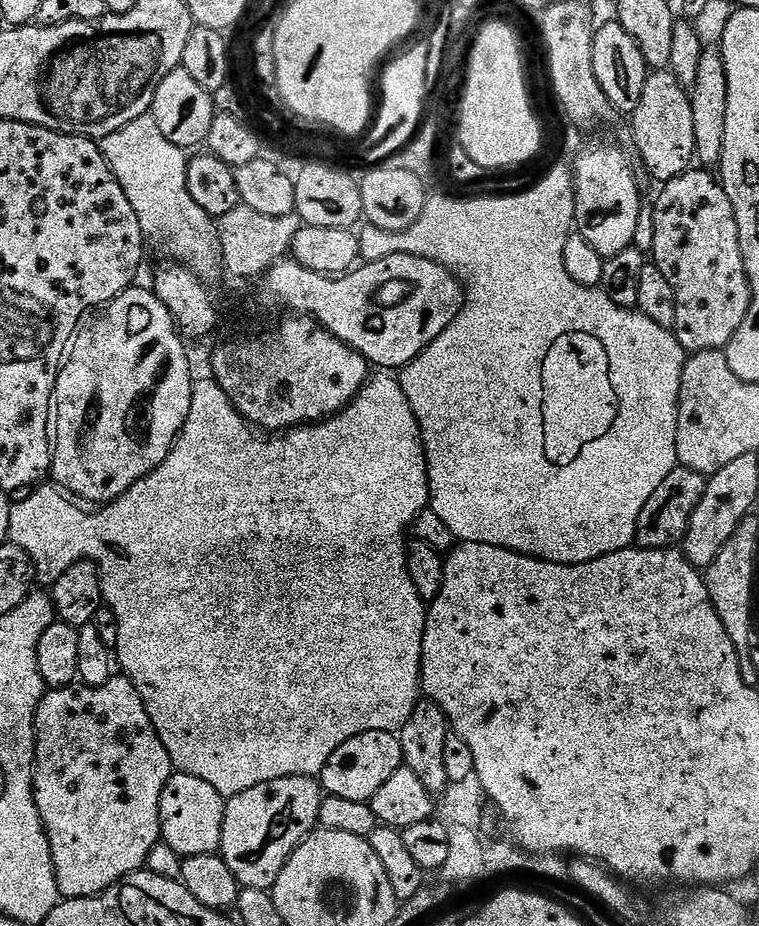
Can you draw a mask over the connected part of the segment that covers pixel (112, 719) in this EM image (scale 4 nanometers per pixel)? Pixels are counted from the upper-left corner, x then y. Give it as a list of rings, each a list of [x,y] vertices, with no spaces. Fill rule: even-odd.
[[[123,674],[113,675],[105,685],[97,688],[85,686],[69,686],[67,688],[53,688],[45,691],[36,711],[36,805],[44,823],[44,829],[50,842],[50,850],[54,858],[54,870],[61,897],[69,900],[97,896],[105,892],[111,884],[117,884],[124,876],[131,872],[139,872],[148,863],[150,850],[161,843],[160,834],[160,799],[166,782],[174,774],[170,754],[166,754],[166,746],[158,738],[154,726],[150,722],[150,714],[146,714],[146,706],[128,677]]]

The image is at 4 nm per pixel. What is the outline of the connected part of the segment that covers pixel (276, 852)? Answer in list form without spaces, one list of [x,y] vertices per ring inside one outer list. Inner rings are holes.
[[[311,776],[278,778],[274,782],[262,782],[262,786],[242,790],[242,794],[237,796],[227,797],[224,805],[219,855],[224,857],[226,866],[230,866],[234,878],[240,885],[244,888],[263,888],[265,890],[270,890],[275,886],[278,874],[282,874],[286,862],[292,856],[292,851],[317,827],[321,799],[320,781]]]

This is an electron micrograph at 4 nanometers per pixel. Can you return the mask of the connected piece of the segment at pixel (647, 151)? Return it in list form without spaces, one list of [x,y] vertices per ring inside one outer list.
[[[667,70],[649,71],[646,82],[642,86],[642,98],[638,98],[638,106],[630,114],[632,120],[632,140],[636,143],[636,152],[644,163],[644,168],[659,182],[667,182],[678,178],[693,167],[696,160],[696,143],[694,142],[694,110],[689,89],[683,88]]]

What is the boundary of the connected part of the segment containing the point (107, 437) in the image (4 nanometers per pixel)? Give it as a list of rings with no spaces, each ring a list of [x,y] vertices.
[[[139,286],[127,288],[121,296],[104,305],[102,310],[97,311],[91,318],[85,319],[77,328],[61,367],[60,377],[56,379],[54,397],[54,443],[50,476],[65,493],[71,494],[81,501],[89,500],[89,502],[84,501],[89,505],[103,506],[111,500],[117,500],[122,494],[126,494],[126,490],[130,490],[130,486],[134,486],[139,480],[150,475],[158,466],[162,466],[162,462],[174,446],[176,436],[186,422],[186,414],[190,414],[190,402],[192,401],[194,375],[192,376],[191,370],[188,369],[188,352],[184,349],[179,335],[181,336],[181,333],[178,331],[178,325],[172,312],[156,297],[155,291],[148,289],[147,292],[146,289],[139,288]]]

